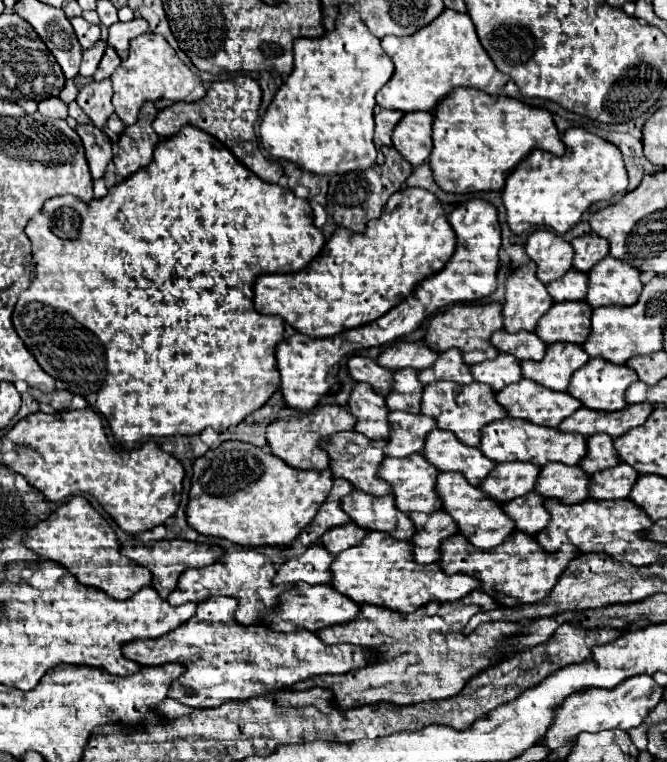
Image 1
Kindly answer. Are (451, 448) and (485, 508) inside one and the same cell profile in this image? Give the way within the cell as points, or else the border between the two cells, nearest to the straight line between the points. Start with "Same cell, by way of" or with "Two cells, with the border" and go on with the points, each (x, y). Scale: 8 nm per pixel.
Two cells, with the border (439, 472), (459, 472), (460, 474), (464, 475), (464, 478), (466, 478), (466, 480), (472, 486), (479, 487)

